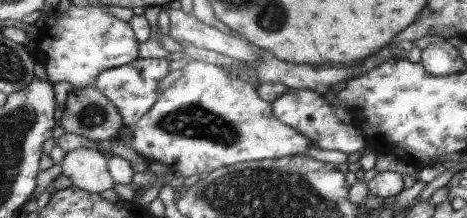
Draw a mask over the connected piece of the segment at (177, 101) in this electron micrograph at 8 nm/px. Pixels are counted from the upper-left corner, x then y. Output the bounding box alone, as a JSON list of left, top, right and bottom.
[118,59,315,177]

